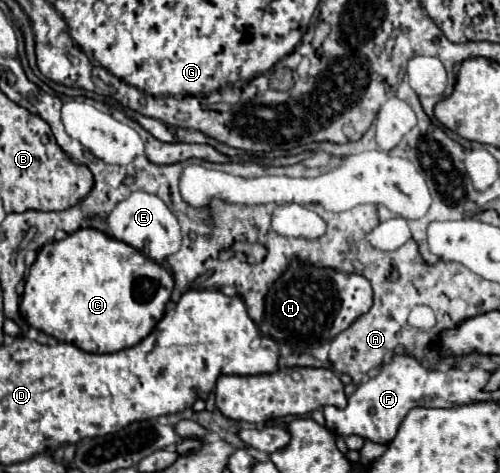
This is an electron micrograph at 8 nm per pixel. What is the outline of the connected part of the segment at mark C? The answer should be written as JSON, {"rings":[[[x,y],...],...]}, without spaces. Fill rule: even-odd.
{"rings":[[[79,229],[63,241],[51,241],[39,249],[37,261],[25,279],[21,313],[27,323],[59,341],[77,345],[89,353],[115,353],[145,339],[165,315],[173,291],[173,275],[167,267],[151,261],[135,247],[109,237],[97,229]]]}

